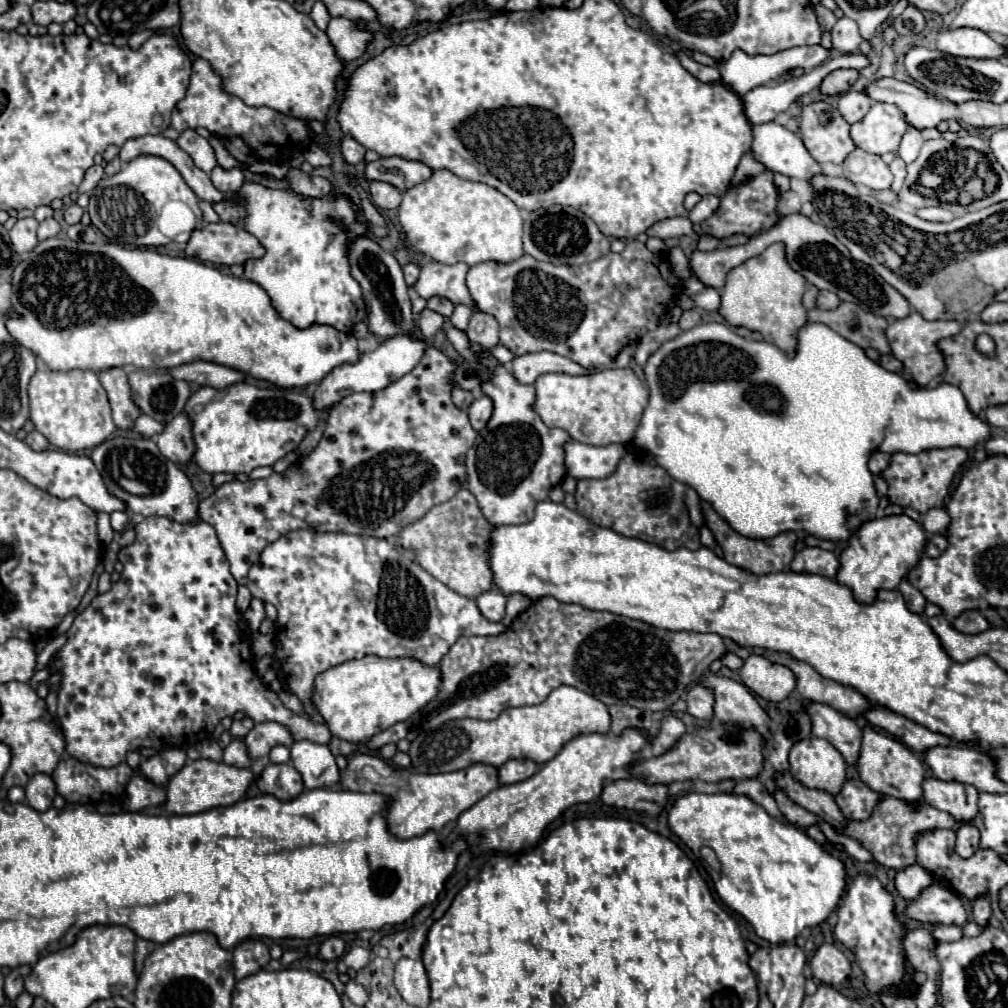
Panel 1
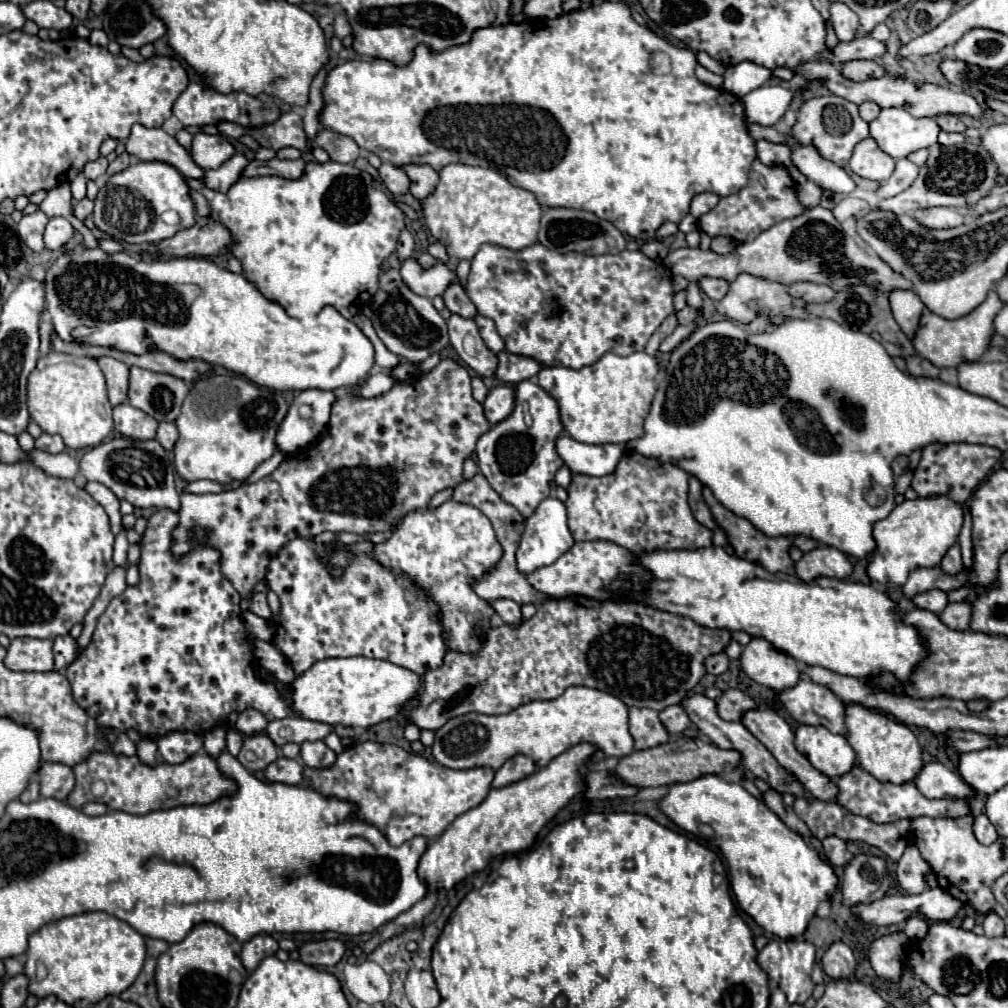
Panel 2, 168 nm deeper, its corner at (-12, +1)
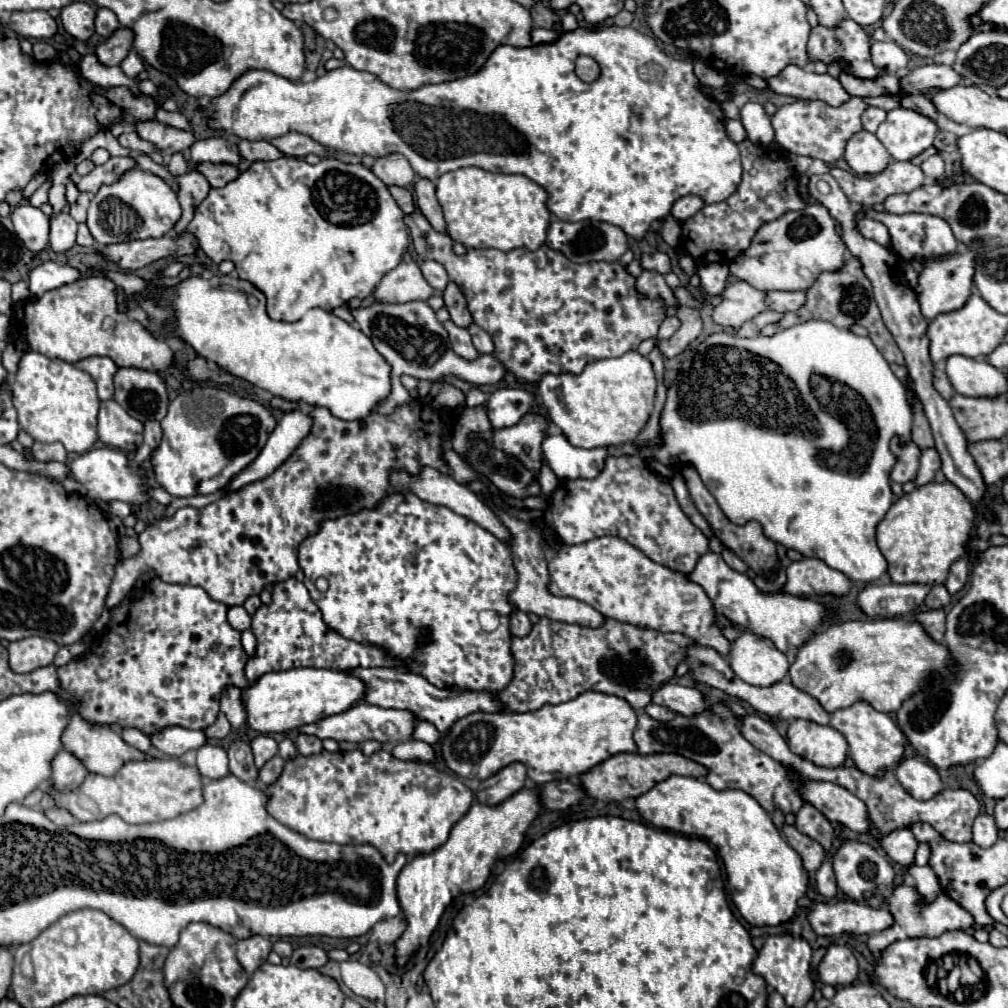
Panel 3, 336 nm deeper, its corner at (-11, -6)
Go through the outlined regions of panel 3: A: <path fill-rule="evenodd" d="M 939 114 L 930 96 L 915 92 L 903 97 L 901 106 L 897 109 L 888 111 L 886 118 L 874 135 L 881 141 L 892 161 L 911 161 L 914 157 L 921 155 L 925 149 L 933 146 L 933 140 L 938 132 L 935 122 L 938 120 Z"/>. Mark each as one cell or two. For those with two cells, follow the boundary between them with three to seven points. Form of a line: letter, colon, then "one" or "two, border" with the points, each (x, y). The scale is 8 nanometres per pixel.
A: two, border (901, 106), (912, 108), (916, 112), (928, 116), (934, 122)

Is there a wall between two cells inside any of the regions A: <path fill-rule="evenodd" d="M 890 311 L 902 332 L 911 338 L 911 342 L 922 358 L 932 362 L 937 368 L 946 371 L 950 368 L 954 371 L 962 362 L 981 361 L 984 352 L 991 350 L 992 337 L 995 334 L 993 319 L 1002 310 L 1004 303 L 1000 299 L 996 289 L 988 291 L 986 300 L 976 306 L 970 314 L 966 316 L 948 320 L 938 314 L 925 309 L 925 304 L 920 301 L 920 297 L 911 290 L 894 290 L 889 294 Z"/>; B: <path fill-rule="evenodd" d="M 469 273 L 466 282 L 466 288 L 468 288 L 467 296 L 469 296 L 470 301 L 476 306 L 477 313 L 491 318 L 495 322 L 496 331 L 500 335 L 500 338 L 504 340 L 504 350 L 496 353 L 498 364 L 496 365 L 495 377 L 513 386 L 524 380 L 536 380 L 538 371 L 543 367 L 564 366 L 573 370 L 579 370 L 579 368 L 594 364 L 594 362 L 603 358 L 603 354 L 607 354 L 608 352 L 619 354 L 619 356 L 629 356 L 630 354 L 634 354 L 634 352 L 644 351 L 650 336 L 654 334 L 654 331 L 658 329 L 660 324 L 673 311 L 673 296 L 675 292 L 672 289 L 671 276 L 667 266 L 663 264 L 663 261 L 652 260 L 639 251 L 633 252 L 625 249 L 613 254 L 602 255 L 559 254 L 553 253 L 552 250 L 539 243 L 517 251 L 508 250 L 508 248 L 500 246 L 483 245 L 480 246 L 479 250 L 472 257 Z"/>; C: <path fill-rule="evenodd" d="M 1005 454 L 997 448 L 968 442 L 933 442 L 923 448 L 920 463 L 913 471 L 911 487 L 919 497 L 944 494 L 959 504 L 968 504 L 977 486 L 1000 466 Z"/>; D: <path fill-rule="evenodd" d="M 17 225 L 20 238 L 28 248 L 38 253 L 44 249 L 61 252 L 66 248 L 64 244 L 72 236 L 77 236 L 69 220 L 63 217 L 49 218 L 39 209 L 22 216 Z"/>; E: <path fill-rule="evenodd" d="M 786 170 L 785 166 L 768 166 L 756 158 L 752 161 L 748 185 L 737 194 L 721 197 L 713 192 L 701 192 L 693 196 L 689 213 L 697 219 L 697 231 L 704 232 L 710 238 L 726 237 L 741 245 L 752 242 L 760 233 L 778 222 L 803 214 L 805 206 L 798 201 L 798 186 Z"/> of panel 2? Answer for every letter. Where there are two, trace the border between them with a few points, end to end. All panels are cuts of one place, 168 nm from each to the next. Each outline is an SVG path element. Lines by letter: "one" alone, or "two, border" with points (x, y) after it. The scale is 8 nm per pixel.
A: two, border (925, 309), (919, 317), (919, 326), (913, 335), (913, 339)
B: two, border (504, 351), (531, 357), (543, 366)
C: one
D: two, border (49, 218), (42, 234), (45, 248)
E: two, border (721, 197), (706, 213), (703, 213), (697, 219)

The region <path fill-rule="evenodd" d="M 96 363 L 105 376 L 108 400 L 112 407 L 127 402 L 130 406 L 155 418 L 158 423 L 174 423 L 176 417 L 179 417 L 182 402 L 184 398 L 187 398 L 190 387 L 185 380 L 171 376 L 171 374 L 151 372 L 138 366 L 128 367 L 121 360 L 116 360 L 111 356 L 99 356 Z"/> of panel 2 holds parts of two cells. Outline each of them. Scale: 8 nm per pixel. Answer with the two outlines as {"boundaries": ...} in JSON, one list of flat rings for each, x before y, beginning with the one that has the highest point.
{"boundaries":[[[99,356,96,359,98,367,105,376,106,391,110,405,119,406,127,402,129,385,129,367,121,360,111,356]],[[129,367,127,404,142,410,158,423,174,423,179,417,184,398,187,398,190,384,171,376]]]}

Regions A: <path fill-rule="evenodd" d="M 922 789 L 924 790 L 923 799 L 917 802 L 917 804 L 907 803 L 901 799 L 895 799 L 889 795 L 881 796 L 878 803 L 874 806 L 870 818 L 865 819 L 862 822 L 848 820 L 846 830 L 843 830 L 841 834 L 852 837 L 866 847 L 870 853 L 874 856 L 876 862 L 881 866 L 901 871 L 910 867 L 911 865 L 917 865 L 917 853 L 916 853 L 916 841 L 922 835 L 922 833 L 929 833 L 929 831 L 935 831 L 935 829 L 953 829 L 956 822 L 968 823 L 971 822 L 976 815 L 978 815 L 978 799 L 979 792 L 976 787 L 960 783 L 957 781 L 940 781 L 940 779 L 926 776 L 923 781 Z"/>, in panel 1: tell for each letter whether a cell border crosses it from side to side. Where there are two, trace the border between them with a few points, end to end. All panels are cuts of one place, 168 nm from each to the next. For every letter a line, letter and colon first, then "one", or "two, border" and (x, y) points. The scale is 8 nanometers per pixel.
A: two, border (921, 800), (947, 812), (957, 821)

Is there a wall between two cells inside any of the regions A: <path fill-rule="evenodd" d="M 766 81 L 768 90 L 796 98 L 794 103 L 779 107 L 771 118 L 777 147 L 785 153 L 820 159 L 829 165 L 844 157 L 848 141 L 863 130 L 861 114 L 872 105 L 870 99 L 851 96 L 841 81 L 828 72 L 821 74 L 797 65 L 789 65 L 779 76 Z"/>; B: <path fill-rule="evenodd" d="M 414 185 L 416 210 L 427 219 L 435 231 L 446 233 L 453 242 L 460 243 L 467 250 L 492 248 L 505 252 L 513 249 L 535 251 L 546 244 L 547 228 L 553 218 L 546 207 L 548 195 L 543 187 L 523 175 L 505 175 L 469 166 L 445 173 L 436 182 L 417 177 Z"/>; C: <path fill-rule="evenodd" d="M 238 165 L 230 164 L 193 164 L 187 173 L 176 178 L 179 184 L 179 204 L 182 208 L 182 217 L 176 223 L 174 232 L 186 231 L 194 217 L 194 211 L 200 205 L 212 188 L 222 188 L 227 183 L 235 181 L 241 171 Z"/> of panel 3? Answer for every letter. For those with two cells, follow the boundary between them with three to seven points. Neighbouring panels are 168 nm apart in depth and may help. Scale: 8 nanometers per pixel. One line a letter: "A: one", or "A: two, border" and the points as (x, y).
A: two, border (851, 96), (849, 100), (839, 106), (832, 106), (818, 99), (796, 100)
B: two, border (436, 182), (435, 193), (442, 210), (446, 232)
C: two, border (191, 166), (200, 172), (211, 188)

